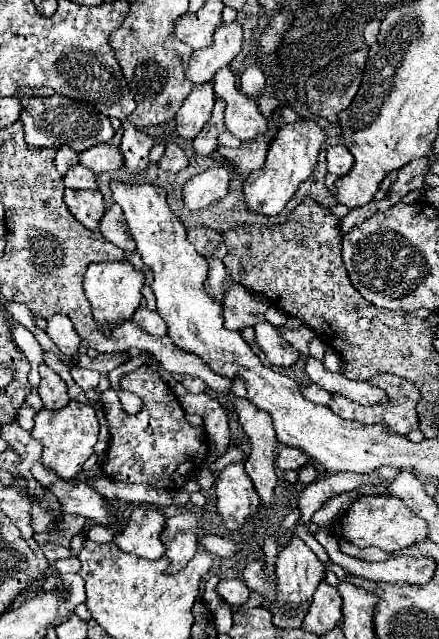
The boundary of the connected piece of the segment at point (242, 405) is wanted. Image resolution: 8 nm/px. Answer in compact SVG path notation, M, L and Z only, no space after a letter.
M226 396L226 398L236 404L236 412L238 412L240 424L242 424L242 428L244 428L244 432L248 434L250 444L252 444L252 452L250 452L246 464L244 464L246 474L250 476L250 480L254 482L256 492L260 494L262 506L264 506L266 510L270 510L270 508L272 508L272 502L274 502L276 480L278 480L278 478L276 478L276 466L274 466L274 460L276 460L274 450L279 446L272 424L272 418L267 412L256 412L256 408L252 408L252 404L248 404L248 398L234 398L234 396Z

